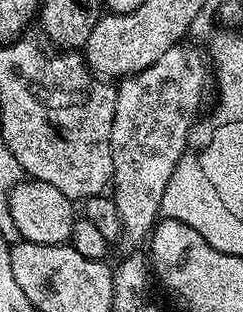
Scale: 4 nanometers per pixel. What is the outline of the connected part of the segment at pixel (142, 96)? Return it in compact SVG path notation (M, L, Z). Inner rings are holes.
M179 44L168 48L156 64L148 64L140 72L130 74L117 83L116 116L112 116L112 197L116 204L116 212L120 212L122 232L125 241L138 242L147 237L160 218L164 188L168 188L168 180L180 164L180 156L186 147L190 130L203 113L202 101L206 98L206 89L212 86L212 70L208 58L194 46Z

